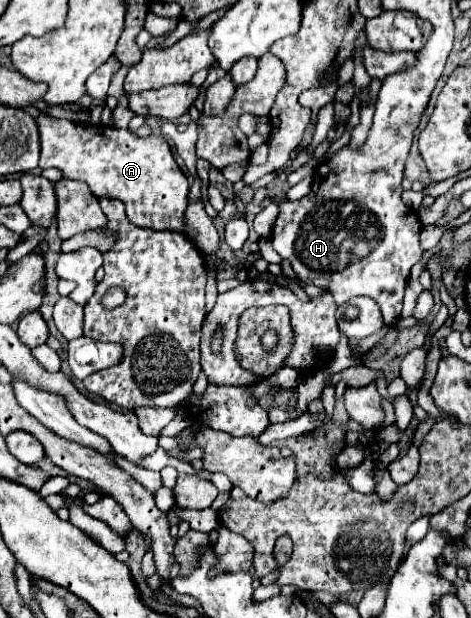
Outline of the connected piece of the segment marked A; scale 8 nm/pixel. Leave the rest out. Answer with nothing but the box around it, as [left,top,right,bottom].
[38,116,190,232]

